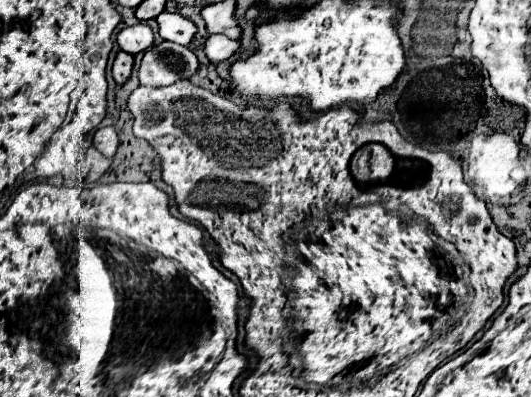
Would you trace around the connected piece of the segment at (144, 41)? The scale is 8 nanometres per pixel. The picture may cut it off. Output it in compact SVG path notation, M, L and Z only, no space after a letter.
M136 23L136 25L124 27L118 33L116 41L118 41L122 51L126 51L130 55L136 55L140 51L146 51L152 45L154 35L152 35L152 29L146 23Z

